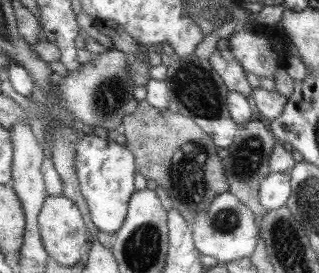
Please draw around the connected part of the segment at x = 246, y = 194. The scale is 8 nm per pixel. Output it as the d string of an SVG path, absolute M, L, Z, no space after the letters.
M253 118L251 121L238 125L237 132L233 145L228 149L229 157L225 159L225 174L229 182L228 191L237 196L255 214L255 220L259 225L266 212L260 202L260 185L271 173L269 160L272 158L272 151L276 146L275 136L271 134L271 130L267 130L263 120L259 118Z

